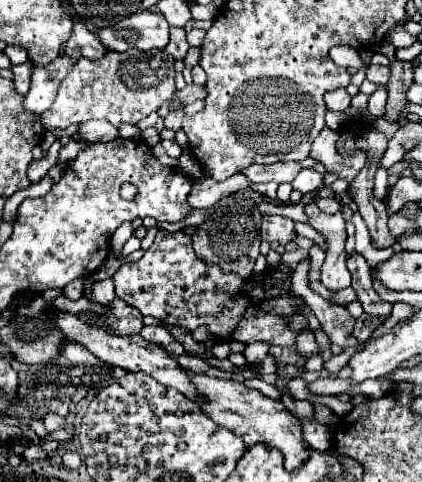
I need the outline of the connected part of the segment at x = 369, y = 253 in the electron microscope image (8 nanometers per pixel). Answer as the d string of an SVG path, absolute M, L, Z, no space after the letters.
M358 212L353 214L351 221L355 225L355 250L367 260L373 273L373 268L375 268L379 262L391 258L394 251L392 248L380 250L372 246L369 230Z

